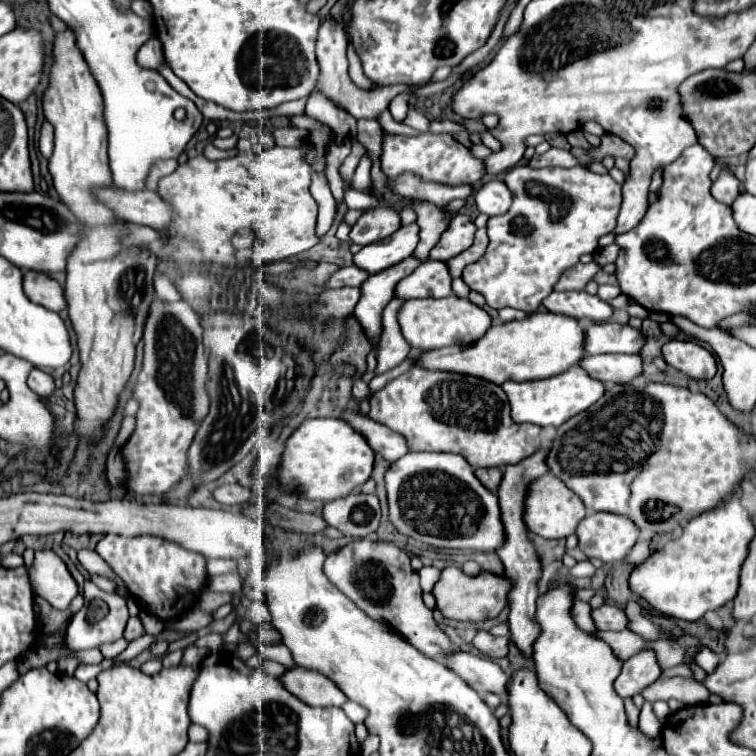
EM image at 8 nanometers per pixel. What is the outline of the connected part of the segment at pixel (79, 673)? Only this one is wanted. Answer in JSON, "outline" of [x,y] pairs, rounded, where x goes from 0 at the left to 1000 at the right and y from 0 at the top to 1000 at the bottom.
{"outline":[[[104,878],[102,886],[99,886],[99,897],[107,899],[107,902],[118,902],[120,897],[126,897],[139,881],[131,878],[131,881],[120,881],[120,878]]]}

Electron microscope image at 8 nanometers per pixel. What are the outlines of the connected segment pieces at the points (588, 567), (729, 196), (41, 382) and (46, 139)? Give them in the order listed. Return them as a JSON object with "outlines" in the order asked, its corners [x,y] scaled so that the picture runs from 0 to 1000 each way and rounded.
{"outlines":[[[[771,741],[769,743],[765,743],[759,751],[755,751],[755,755],[751,759],[751,763],[782,763],[787,759],[788,751],[783,747],[783,745],[779,741]]],[[[954,217],[954,228],[951,228],[948,238],[946,238],[943,246],[940,246],[940,257],[946,259],[946,265],[951,265],[951,267],[956,267],[956,270],[962,270],[962,272],[967,272],[970,265],[980,257],[980,254],[978,254],[978,238],[975,238],[975,233],[964,225],[962,217]]],[[[44,487],[44,489],[41,489],[41,495],[38,495],[38,500],[36,500],[36,511],[38,511],[46,521],[60,524],[60,526],[65,526],[67,521],[73,521],[70,497],[62,495],[62,492],[57,492],[57,489],[52,489],[52,487]]],[[[57,161],[54,175],[52,175],[52,201],[60,209],[67,209],[70,204],[70,167],[65,161]]]]}

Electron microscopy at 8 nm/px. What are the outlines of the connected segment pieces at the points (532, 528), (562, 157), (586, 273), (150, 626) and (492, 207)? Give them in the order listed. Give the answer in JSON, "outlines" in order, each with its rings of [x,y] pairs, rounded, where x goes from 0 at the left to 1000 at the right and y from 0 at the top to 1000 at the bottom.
{"outlines":[[[[721,627],[708,632],[694,656],[694,675],[692,675],[692,690],[700,704],[718,709],[718,712],[750,712],[761,704],[763,693],[774,685],[774,669],[769,667],[769,659],[755,651],[742,635],[737,635],[731,627]]],[[[729,196],[726,201],[721,204],[708,204],[702,212],[700,212],[700,220],[702,222],[721,222],[721,220],[742,220],[742,222],[758,222],[763,220],[766,212],[753,201],[753,198],[745,198],[745,196]]],[[[779,347],[779,349],[761,349],[758,354],[753,354],[753,360],[747,360],[747,365],[742,365],[742,370],[737,373],[734,384],[774,384],[776,373],[795,357],[795,352],[790,347]]],[[[187,810],[187,820],[189,820],[189,831],[192,831],[192,839],[210,839],[210,836],[216,836],[216,823],[208,817],[208,815],[202,815],[202,812],[197,812],[197,810]]],[[[649,238],[628,251],[631,275],[644,286],[663,286],[676,272],[676,251],[665,243],[665,238]]]]}

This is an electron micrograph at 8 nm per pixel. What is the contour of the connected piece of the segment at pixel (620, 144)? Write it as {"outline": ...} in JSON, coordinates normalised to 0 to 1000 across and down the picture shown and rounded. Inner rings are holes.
{"outline":[[[800,175],[794,192],[779,198],[779,206],[787,214],[796,213],[802,206],[827,209],[833,213],[839,206],[839,198],[816,180]]]}

